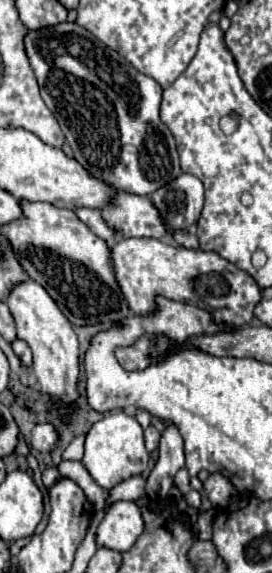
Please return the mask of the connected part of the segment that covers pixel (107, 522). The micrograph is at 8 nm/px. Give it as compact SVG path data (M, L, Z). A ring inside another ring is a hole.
M116 502L100 522L96 542L98 546L106 546L116 552L128 552L142 532L144 520L136 502Z

